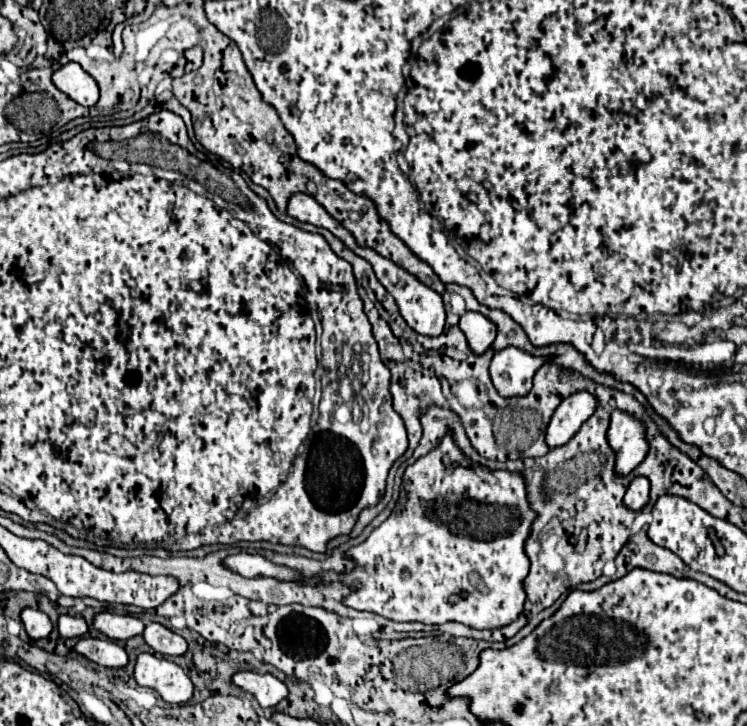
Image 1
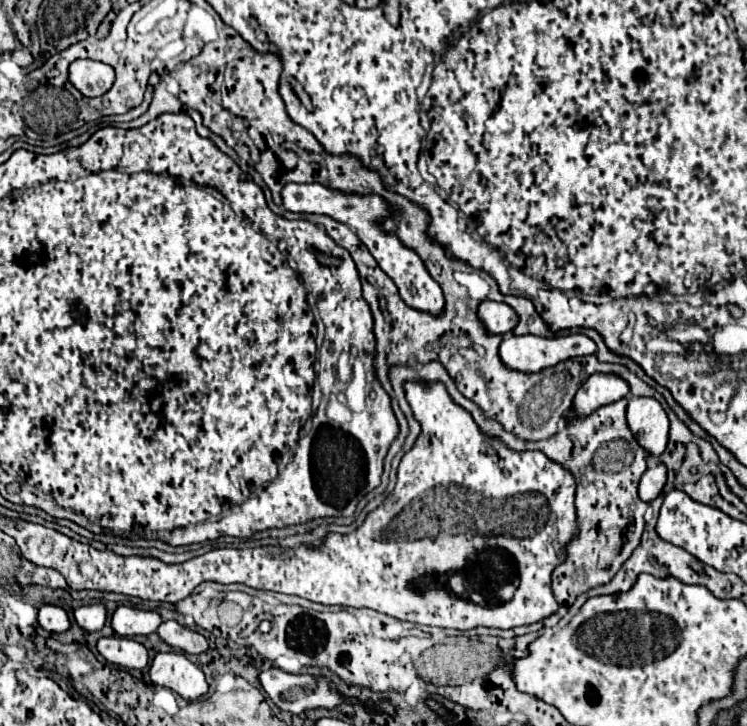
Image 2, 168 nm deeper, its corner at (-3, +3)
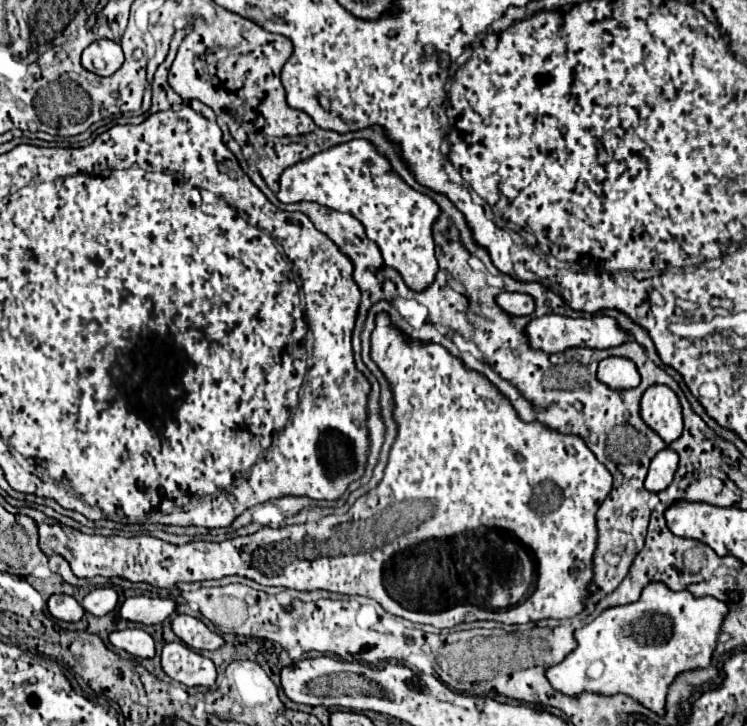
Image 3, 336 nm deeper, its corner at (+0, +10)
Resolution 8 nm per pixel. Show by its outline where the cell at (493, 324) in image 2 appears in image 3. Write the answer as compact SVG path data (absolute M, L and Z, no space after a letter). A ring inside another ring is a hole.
M502 292L498 294L498 306L512 314L512 316L530 316L536 310L534 298L530 294L518 294L518 292Z

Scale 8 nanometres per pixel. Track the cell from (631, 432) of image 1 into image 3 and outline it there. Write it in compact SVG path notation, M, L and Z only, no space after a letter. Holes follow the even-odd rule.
M664 384L650 386L640 404L640 414L642 420L658 432L658 436L666 442L672 444L676 438L680 438L684 430L684 420L682 420L682 404L676 396L676 392Z

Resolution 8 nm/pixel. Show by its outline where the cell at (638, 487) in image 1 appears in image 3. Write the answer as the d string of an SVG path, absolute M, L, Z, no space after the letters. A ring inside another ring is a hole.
M664 448L660 450L652 462L650 462L650 470L646 476L646 490L650 492L662 492L670 486L670 482L674 480L674 472L678 470L678 460L680 456L672 450L672 448Z

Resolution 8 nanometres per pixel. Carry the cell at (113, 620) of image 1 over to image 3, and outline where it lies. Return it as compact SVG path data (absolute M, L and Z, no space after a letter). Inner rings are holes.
M134 596L124 600L120 608L120 616L130 622L138 624L160 624L168 616L176 612L176 602L170 598L148 598L148 596Z

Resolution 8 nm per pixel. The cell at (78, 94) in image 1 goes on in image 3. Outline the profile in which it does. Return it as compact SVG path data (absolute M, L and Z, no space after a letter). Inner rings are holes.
M96 40L82 52L82 66L98 76L112 76L124 64L124 54L114 40Z

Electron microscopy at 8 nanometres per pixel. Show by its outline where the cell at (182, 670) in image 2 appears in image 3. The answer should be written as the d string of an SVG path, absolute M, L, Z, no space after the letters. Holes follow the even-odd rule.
M182 642L166 644L162 650L164 672L184 686L212 686L216 682L216 666L210 658L190 650Z

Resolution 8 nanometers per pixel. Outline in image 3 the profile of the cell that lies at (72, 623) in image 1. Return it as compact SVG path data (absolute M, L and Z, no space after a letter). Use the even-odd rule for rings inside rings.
M112 586L106 588L94 588L84 600L82 606L86 608L86 612L96 614L96 616L104 616L108 612L112 612L118 604L118 592Z

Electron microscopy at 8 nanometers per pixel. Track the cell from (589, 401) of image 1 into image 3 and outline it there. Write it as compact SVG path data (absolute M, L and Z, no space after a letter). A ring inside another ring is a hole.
M610 356L600 362L598 380L616 390L636 388L640 384L640 374L636 364L630 358L622 358L622 362L618 358L620 356Z

